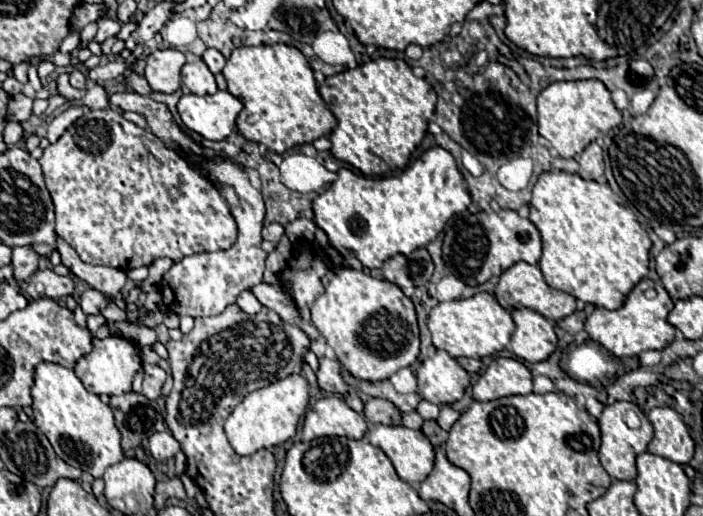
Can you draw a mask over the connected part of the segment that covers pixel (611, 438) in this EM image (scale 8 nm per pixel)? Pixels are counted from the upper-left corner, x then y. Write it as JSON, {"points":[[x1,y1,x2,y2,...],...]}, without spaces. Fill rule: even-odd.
{"points":[[614,402,610,406,604,408,600,420,598,420,598,426,600,426,600,432,602,432,602,446,598,450,598,456,600,456,600,464,604,466,604,470,616,478,616,480,634,480,636,478,636,456,646,452,652,436,654,436,654,430,652,430,652,424,648,422,646,414,632,402],[626,410,634,410,638,414,638,418,642,420,640,428,628,428,626,422,624,422,624,412]]}

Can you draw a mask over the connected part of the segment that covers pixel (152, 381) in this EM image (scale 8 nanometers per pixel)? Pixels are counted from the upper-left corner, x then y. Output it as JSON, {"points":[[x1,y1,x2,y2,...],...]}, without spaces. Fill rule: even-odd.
{"points":[[144,364,144,384,142,384,142,394,150,400,158,400,162,392,162,384,166,380,166,372,160,366,150,366]]}

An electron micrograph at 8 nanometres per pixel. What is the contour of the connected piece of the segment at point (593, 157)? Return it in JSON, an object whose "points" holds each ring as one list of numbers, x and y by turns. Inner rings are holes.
{"points":[[592,142,578,158,580,164,580,176,586,180,598,180,604,176,604,160,602,160,602,148]]}

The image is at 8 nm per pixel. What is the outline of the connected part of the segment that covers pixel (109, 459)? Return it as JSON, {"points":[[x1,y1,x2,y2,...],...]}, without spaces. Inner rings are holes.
{"points":[[40,364,40,368,36,368,32,398,36,426,48,436,56,454,66,464,90,472,94,478,102,478,108,466,128,458,120,444,122,436,116,428,112,408,88,392,72,370,60,368,58,364]]}

